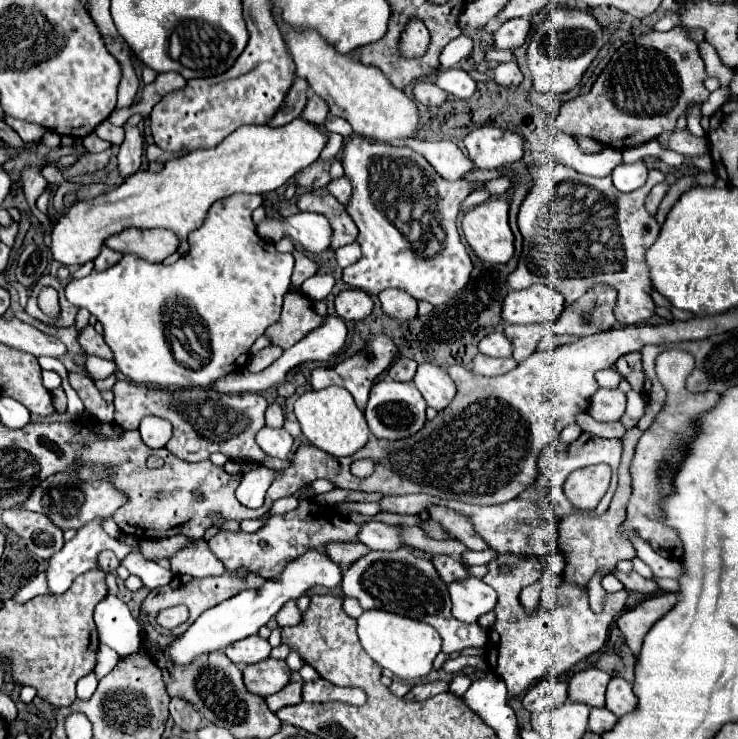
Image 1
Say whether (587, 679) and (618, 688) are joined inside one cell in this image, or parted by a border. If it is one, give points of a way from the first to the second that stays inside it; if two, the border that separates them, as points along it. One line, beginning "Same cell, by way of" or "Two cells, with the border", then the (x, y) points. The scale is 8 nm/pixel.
Two cells, with the border (605, 707), (605, 693), (608, 684), (610, 683), (610, 680), (613, 677)

